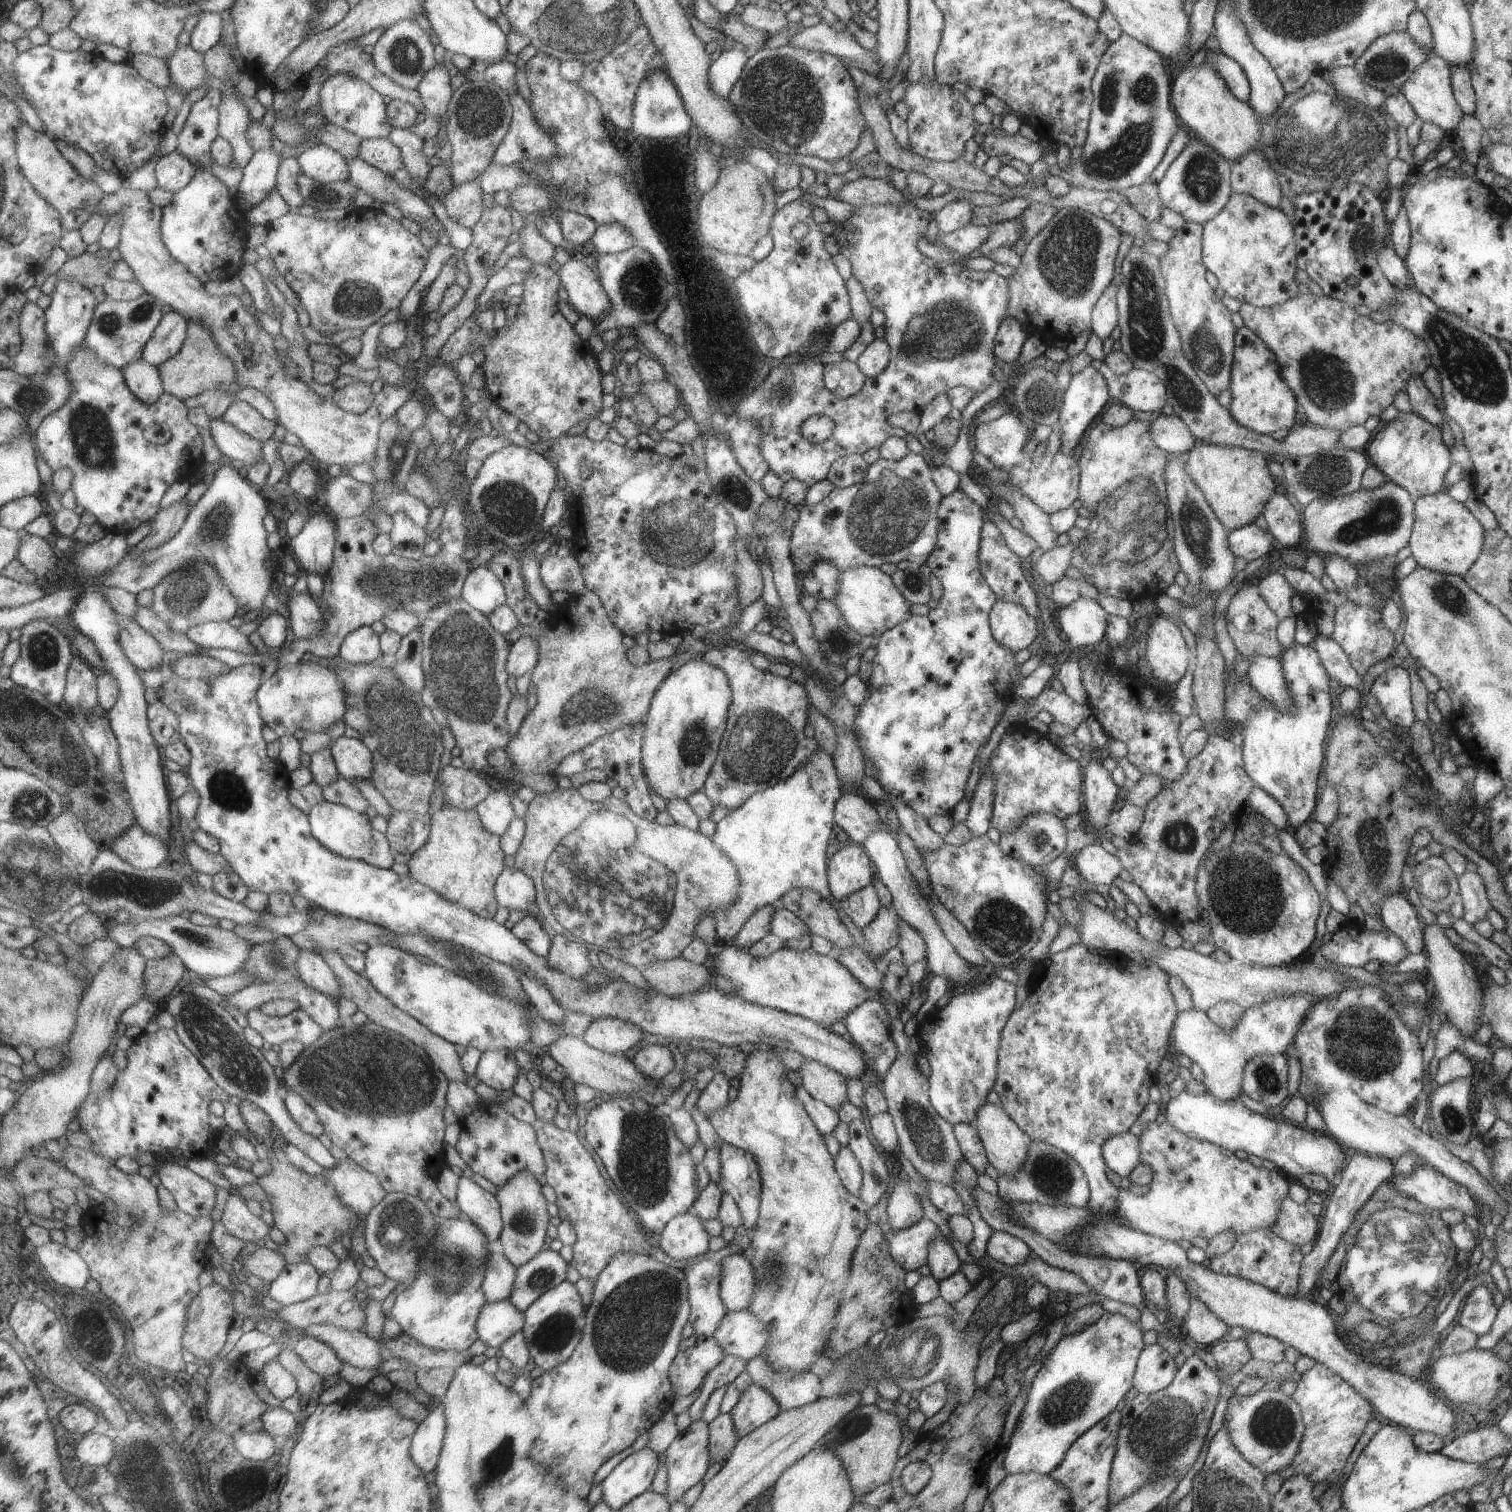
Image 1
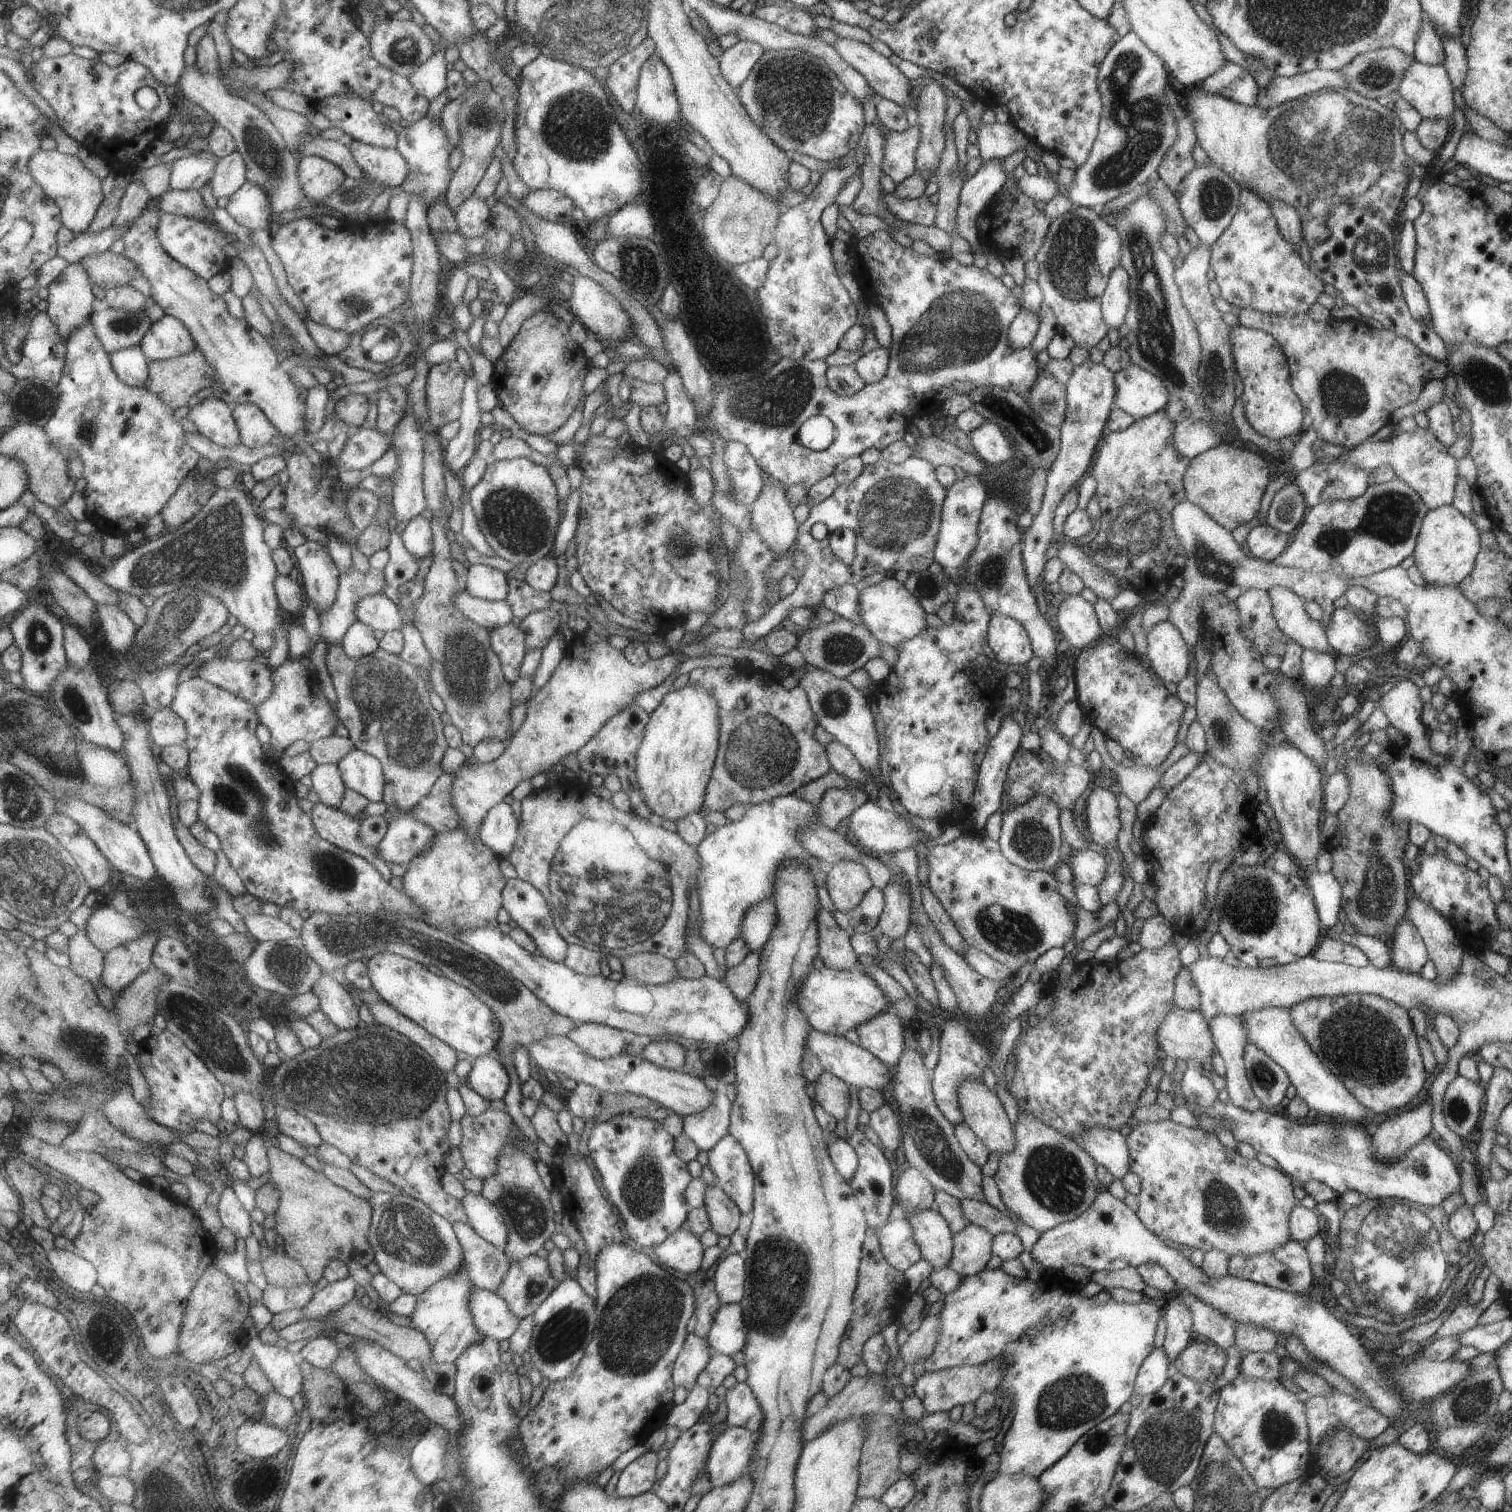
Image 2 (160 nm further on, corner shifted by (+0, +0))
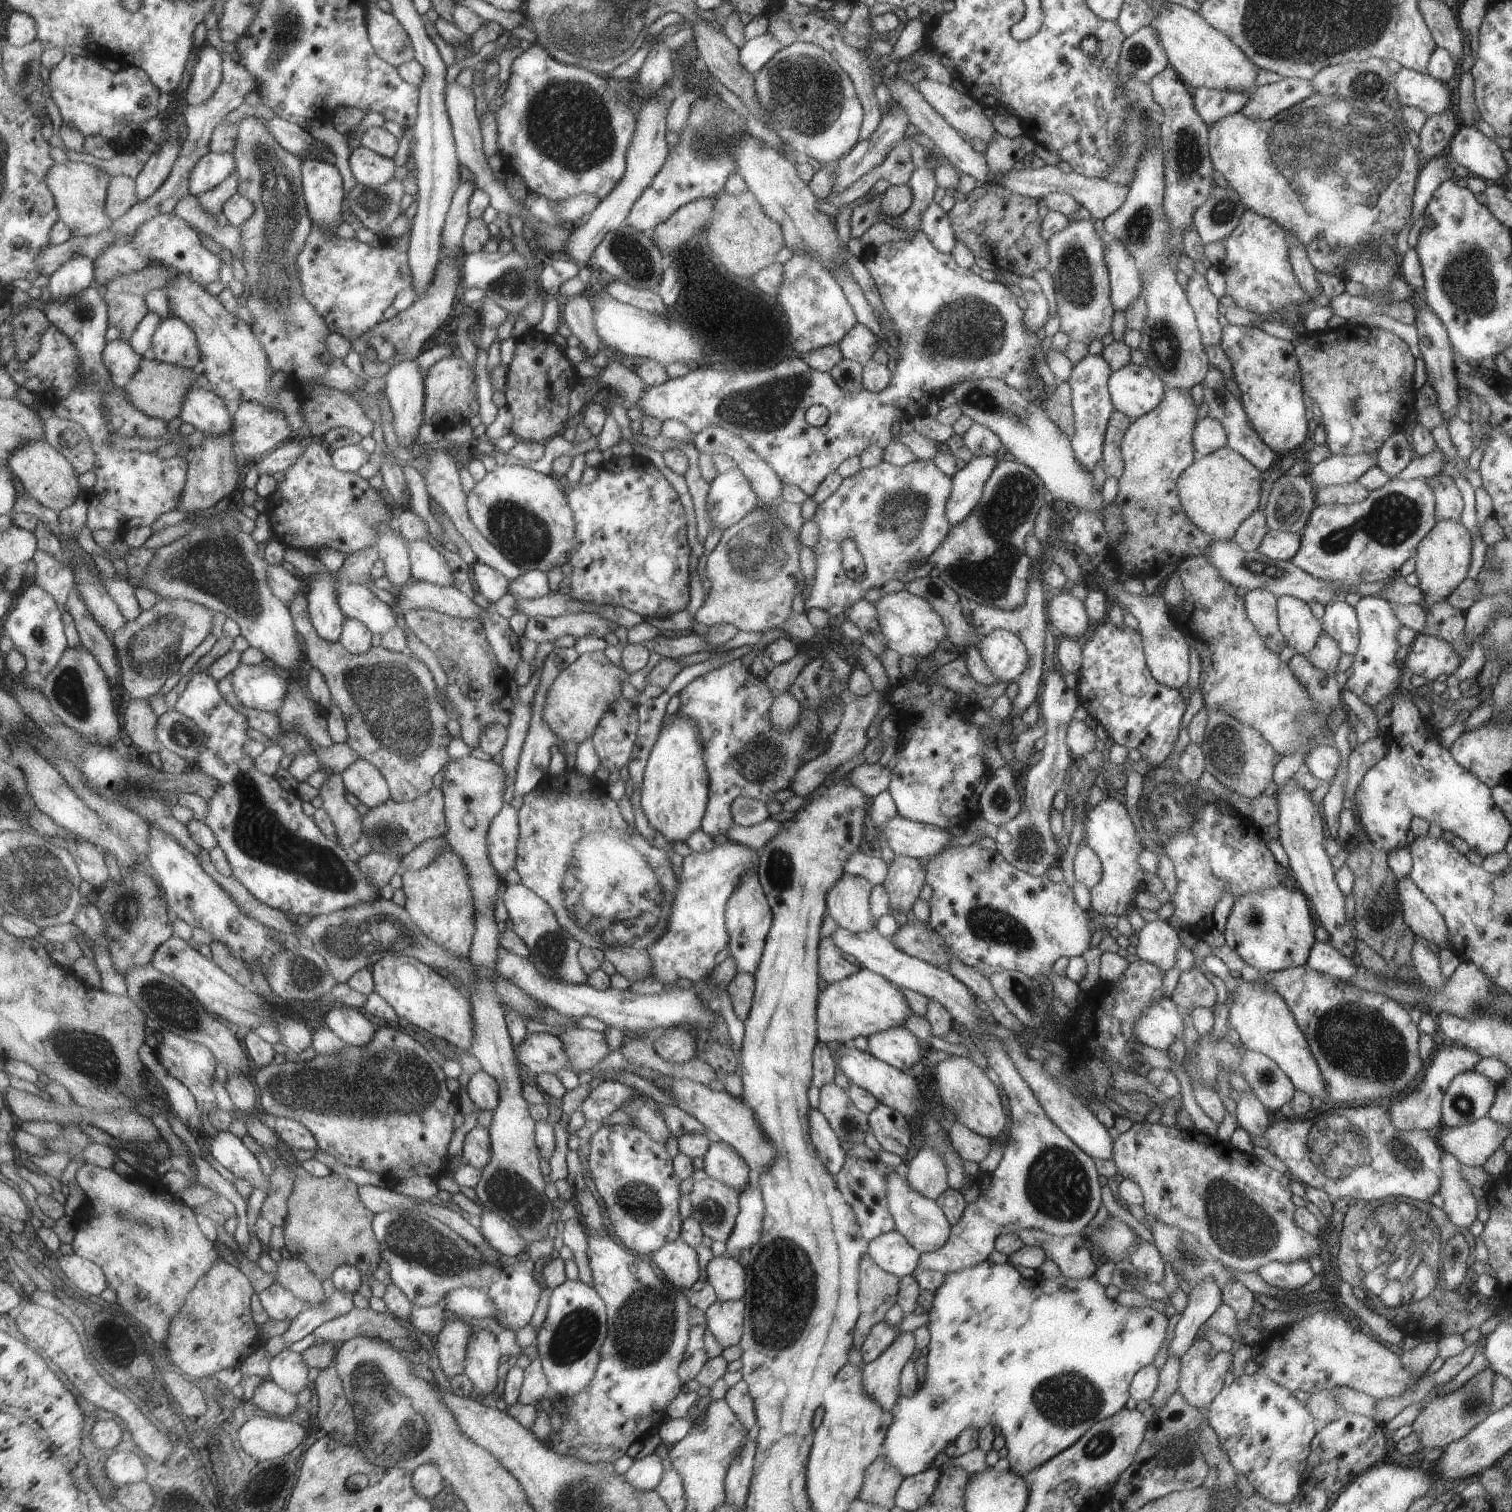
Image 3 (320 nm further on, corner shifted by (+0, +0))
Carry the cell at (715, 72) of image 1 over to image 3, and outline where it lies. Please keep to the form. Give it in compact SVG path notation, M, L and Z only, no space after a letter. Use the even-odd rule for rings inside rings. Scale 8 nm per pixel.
M768 32L747 40L738 53L740 66L751 76L757 73L771 56L782 49L782 45Z

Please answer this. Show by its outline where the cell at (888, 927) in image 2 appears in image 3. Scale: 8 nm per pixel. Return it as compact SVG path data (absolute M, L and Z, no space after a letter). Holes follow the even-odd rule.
M895 855L882 883L890 912L896 910L900 914L906 914L911 910L924 881L925 870L917 859Z

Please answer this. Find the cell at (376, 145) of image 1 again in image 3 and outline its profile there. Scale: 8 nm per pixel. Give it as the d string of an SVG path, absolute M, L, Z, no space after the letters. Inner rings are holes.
M359 146L351 153L350 168L358 183L383 187L395 180L395 168L398 166L394 159L381 156L365 146Z

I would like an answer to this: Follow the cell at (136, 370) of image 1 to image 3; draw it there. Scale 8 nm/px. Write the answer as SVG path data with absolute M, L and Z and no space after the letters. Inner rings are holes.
M124 340L109 341L103 359L114 377L124 383L135 376L141 368L141 362L145 360Z

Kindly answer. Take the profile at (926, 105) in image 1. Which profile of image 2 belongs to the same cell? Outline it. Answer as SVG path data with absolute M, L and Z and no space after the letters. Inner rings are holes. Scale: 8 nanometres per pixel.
M919 122L903 131L889 131L885 136L880 170L893 182L901 182L914 172L914 158L919 146Z

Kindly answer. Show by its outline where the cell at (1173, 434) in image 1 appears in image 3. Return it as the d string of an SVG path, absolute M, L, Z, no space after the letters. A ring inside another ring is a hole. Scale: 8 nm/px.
M1200 415L1193 424L1193 450L1198 456L1206 456L1219 448L1225 447L1225 432L1223 426L1205 415Z

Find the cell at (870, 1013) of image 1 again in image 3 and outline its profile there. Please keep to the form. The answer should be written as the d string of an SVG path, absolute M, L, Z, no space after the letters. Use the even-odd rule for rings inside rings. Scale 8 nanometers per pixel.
M903 1026L875 1032L867 1041L866 1053L899 1071L909 1072L915 1062L921 1062L918 1039Z

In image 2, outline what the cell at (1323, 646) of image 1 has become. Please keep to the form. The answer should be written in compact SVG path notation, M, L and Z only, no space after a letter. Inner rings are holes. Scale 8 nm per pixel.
M1269 586L1267 590L1272 605L1272 614L1277 628L1297 642L1301 649L1312 649L1317 652L1329 652L1334 659L1339 654L1329 646L1324 628L1319 621L1312 620L1303 610L1304 599L1291 592L1285 586Z

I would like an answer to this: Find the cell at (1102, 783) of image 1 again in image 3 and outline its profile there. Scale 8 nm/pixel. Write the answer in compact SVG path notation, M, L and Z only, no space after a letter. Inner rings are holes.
M1103 796L1095 805L1086 805L1084 813L1084 839L1090 850L1099 858L1101 881L1089 889L1091 909L1099 915L1114 915L1116 918L1125 914L1129 902L1135 896L1137 886L1142 885L1142 870L1137 864L1137 855L1142 848L1137 840L1133 822L1123 804L1108 796Z

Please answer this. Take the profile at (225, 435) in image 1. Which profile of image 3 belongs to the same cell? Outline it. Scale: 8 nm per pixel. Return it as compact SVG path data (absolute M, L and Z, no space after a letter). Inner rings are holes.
M198 384L189 390L189 394L185 394L180 416L185 423L213 436L232 434L234 429L234 416L225 400Z

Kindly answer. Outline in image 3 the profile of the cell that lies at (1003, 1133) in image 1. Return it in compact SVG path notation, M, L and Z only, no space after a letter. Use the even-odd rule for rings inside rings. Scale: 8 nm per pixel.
M950 1055L942 1062L936 1062L933 1069L941 1102L956 1121L991 1142L998 1138L1005 1126L1005 1116L995 1079L984 1073L969 1057Z

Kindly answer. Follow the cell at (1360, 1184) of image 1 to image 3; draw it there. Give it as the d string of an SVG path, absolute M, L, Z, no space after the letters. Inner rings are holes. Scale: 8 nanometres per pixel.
M1445 1042L1444 1045L1435 1052L1433 1060L1427 1064L1425 1072L1423 1072L1423 1080L1419 1082L1419 1086L1415 1090L1411 1090L1409 1094L1405 1094L1403 1098L1395 1100L1387 1112L1389 1112L1389 1120L1393 1130L1399 1132L1408 1130L1425 1129L1427 1132L1438 1126L1440 1123L1440 1105L1443 1094L1446 1094L1449 1082L1460 1073L1471 1071L1482 1060L1477 1052L1469 1050L1468 1047L1462 1045L1453 1045Z

